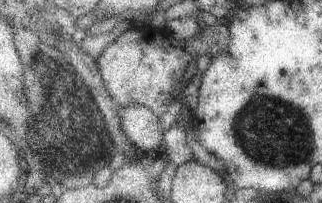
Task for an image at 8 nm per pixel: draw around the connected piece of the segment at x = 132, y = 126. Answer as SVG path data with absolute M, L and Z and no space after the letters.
M144 105L123 107L119 120L129 138L149 157L165 151L166 130L160 124L160 116Z

